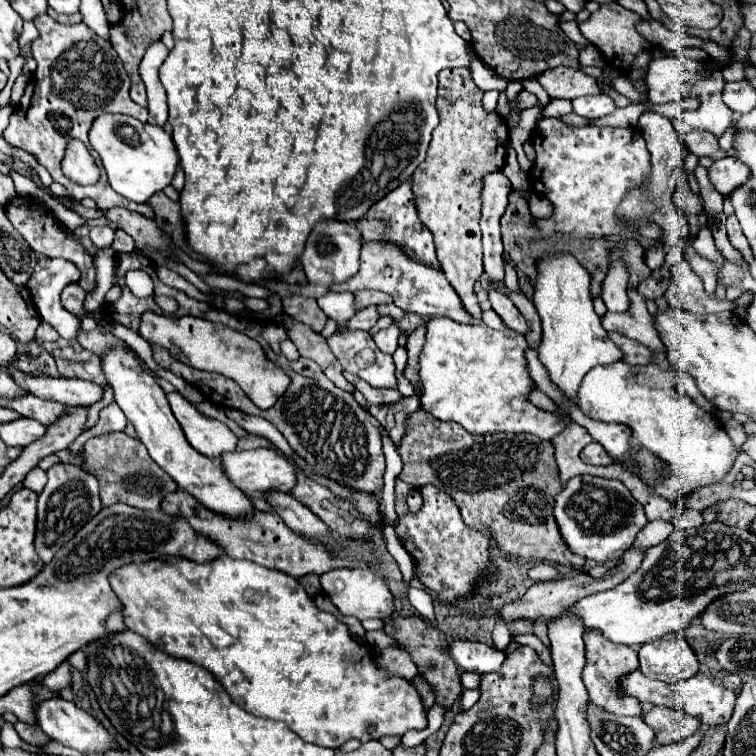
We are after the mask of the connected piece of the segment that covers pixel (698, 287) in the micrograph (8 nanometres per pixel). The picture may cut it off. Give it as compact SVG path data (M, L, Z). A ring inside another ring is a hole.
M686 260L674 264L670 268L670 274L672 274L672 284L666 292L670 306L678 306L678 310L706 310L706 312L734 308L734 304L730 302L710 298L702 286L702 278L694 270L690 270Z

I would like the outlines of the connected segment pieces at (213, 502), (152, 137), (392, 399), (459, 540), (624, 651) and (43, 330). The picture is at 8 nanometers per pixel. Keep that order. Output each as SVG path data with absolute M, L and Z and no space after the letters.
M112 350L102 354L102 370L108 384L114 388L116 404L126 414L128 422L136 428L138 440L146 446L150 458L178 484L178 488L194 496L204 508L214 514L222 514L226 518L250 518L254 514L254 504L236 486L230 486L230 480L226 478L226 474L222 474L222 466L218 466L218 460L210 460L198 454L186 442L178 420L174 418L174 414L170 414L164 390L156 384L152 376L148 376L140 368L140 364L130 352Z
M102 114L94 120L88 136L92 148L102 158L110 186L124 198L144 204L154 192L164 190L172 182L178 166L178 154L172 136L164 128L152 126L148 122L142 124L140 120L126 114Z
M344 372L344 378L346 378L348 382L352 382L352 384L364 394L364 398L368 400L368 404L376 404L376 406L382 406L382 404L396 404L396 402L402 398L402 394L400 394L398 390L378 390L378 388L370 386L366 380L358 378L356 374Z
M422 486L418 492L424 498L424 506L418 514L406 514L398 518L396 536L404 542L404 548L418 560L420 580L426 588L436 592L444 602L454 602L460 596L468 596L482 568L488 564L490 536L486 530L468 528L458 512L458 506L448 494L434 486Z
M588 630L584 634L584 644L586 644L588 662L586 662L586 670L582 672L582 678L584 678L584 686L588 688L590 702L616 716L640 717L640 702L636 698L624 696L618 690L618 678L622 678L622 674L638 668L638 654L626 644L616 644L616 642L610 642L608 638L602 638L602 632L598 632L598 630Z
M42 321L36 330L35 339L38 342L55 342L60 338L59 334L50 326Z

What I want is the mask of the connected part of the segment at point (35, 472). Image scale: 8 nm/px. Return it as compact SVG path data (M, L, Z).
M36 466L36 468L32 468L32 470L26 474L26 478L24 478L22 484L24 484L24 488L30 488L30 490L40 492L42 486L46 484L46 472Z

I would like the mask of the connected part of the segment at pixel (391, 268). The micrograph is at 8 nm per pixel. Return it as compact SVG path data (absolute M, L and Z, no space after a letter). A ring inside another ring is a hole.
M370 240L362 246L362 256L360 256L360 270L346 286L338 286L338 292L344 290L382 290L390 296L394 296L394 304L400 306L404 312L416 312L420 316L446 316L456 322L466 322L472 324L470 318L466 318L466 312L462 310L460 298L456 290L450 286L442 270L434 270L432 266L422 264L420 260L410 258L402 246L396 246L394 242L380 242L380 240Z

